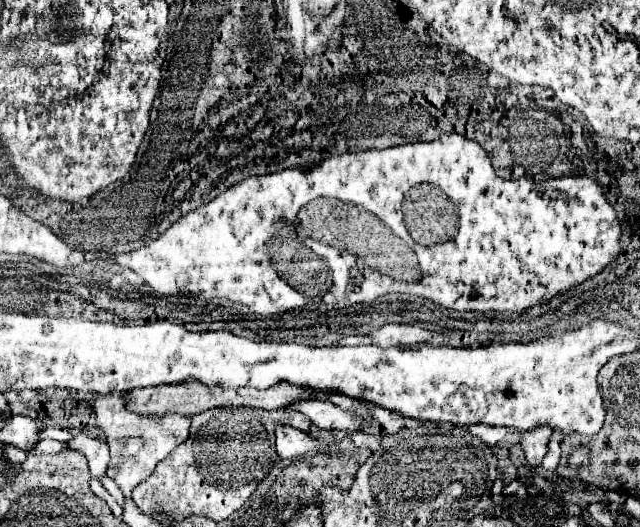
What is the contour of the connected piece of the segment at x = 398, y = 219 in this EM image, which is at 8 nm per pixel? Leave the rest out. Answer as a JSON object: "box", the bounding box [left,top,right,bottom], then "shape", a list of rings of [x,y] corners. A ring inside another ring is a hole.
{"box":[115,133,621,317],"shape":[[[445,133],[441,135],[437,141],[427,141],[427,143],[405,143],[405,145],[393,145],[393,147],[387,147],[387,149],[369,149],[369,151],[361,151],[361,153],[343,153],[343,155],[337,155],[337,157],[329,157],[325,161],[321,161],[317,167],[305,171],[305,169],[283,169],[283,171],[277,171],[277,173],[269,173],[269,175],[257,175],[257,177],[247,177],[245,181],[241,183],[235,183],[233,187],[229,187],[227,191],[223,191],[221,195],[217,195],[213,201],[209,201],[207,205],[183,215],[177,219],[177,223],[173,223],[165,233],[161,233],[153,243],[141,247],[141,249],[135,249],[131,253],[121,253],[115,257],[115,261],[123,267],[129,267],[133,269],[137,275],[141,275],[141,279],[145,279],[147,285],[151,285],[157,293],[161,295],[199,295],[203,299],[211,299],[211,297],[219,297],[219,299],[231,299],[231,301],[245,301],[245,305],[253,311],[253,313],[259,313],[263,317],[271,317],[271,315],[281,315],[285,311],[331,311],[331,309],[343,309],[347,305],[355,305],[355,303],[365,303],[365,301],[373,301],[377,299],[379,295],[385,295],[385,293],[409,293],[409,295],[417,295],[417,297],[425,297],[425,299],[431,299],[443,307],[449,307],[449,309],[457,309],[457,311],[523,311],[527,307],[533,307],[541,301],[549,301],[555,293],[559,291],[565,291],[573,285],[579,285],[583,283],[585,279],[597,275],[605,265],[609,265],[615,255],[621,253],[621,247],[619,247],[619,237],[621,237],[621,227],[619,227],[619,219],[615,215],[615,209],[609,205],[609,201],[605,199],[603,191],[601,191],[601,185],[597,185],[593,179],[585,179],[585,177],[559,177],[559,179],[551,179],[551,181],[545,181],[545,187],[541,191],[541,185],[535,185],[531,183],[529,179],[519,179],[519,181],[505,181],[501,177],[495,175],[493,167],[491,167],[491,159],[487,155],[487,151],[477,143],[477,141],[471,141],[459,133]]]}

